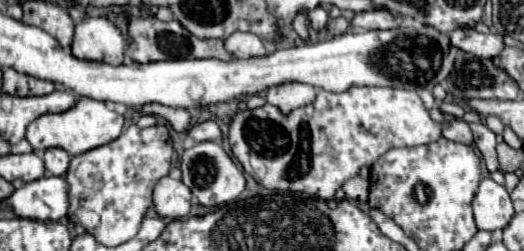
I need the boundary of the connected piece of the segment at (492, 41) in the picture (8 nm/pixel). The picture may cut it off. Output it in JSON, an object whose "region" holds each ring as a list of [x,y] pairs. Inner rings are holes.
{"region":[[[456,27],[454,31],[450,31],[450,43],[456,49],[462,49],[478,57],[488,57],[488,59],[496,57],[504,47],[498,35],[478,33],[476,29],[470,29],[470,27]]]}

